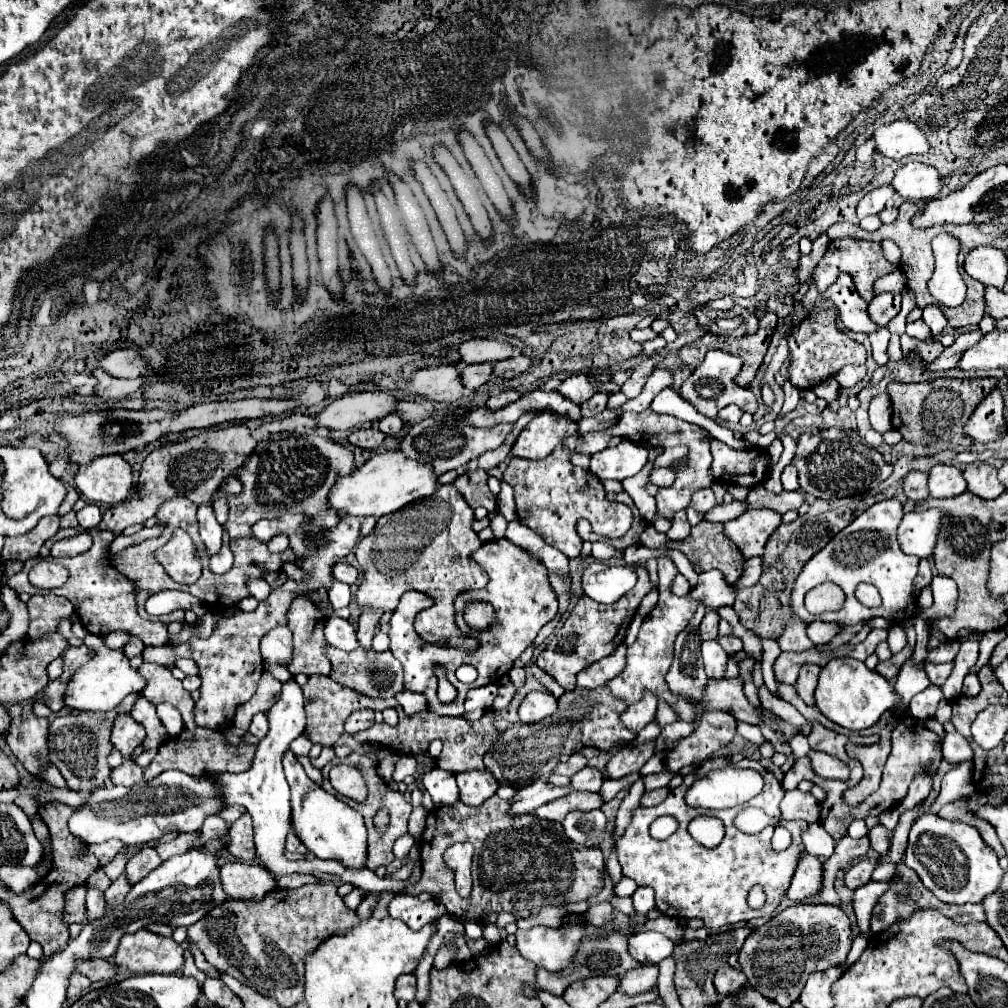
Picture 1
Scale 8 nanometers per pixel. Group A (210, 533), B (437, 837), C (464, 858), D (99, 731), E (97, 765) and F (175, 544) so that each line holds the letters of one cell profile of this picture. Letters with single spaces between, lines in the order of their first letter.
A
B
C
D E
F

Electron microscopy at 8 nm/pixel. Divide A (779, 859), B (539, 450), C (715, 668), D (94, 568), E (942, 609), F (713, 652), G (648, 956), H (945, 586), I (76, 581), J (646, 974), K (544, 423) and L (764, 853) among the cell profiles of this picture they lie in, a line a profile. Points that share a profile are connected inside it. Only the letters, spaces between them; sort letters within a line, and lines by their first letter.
A L
B K
C F
D I
E H
G
J

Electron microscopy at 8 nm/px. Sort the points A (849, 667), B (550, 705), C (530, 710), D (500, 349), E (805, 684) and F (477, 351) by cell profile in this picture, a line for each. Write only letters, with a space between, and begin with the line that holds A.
A
B C
D F
E

